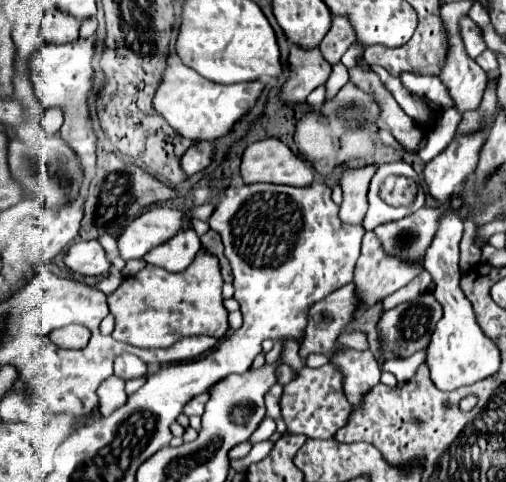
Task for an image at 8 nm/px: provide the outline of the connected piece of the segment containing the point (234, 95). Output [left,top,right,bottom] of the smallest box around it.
[152,62,264,140]

